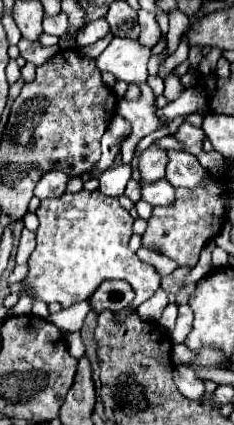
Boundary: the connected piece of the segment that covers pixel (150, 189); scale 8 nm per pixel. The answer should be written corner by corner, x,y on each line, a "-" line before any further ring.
161,178
159,182
139,182
141,184
141,198
151,206
167,206
175,200
173,186

